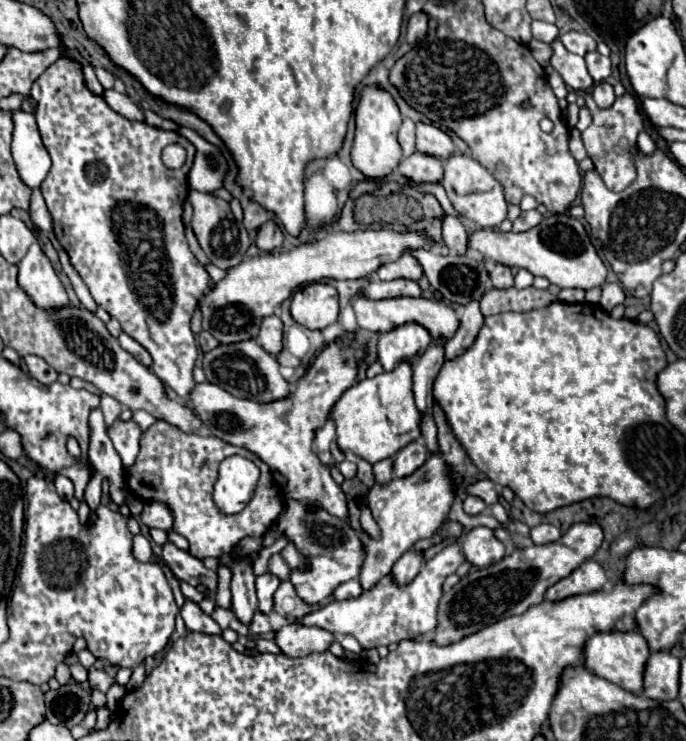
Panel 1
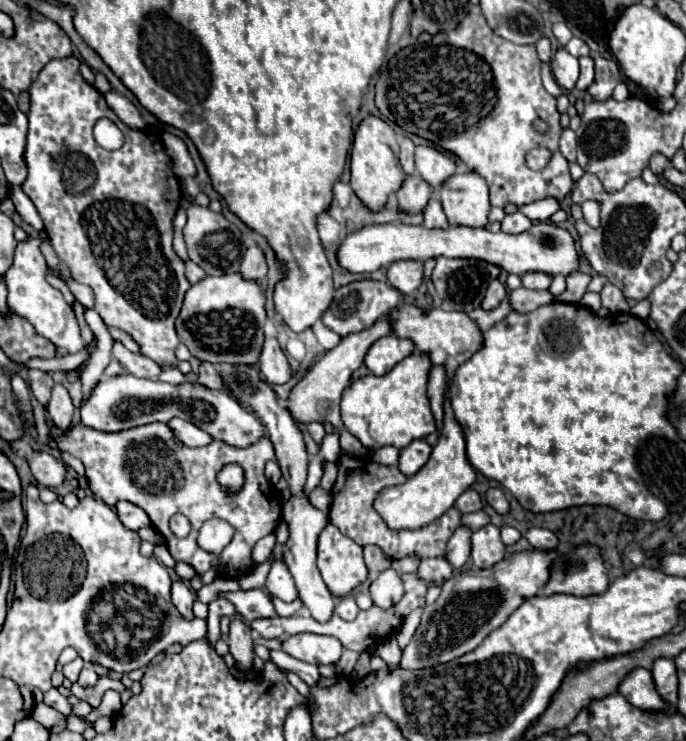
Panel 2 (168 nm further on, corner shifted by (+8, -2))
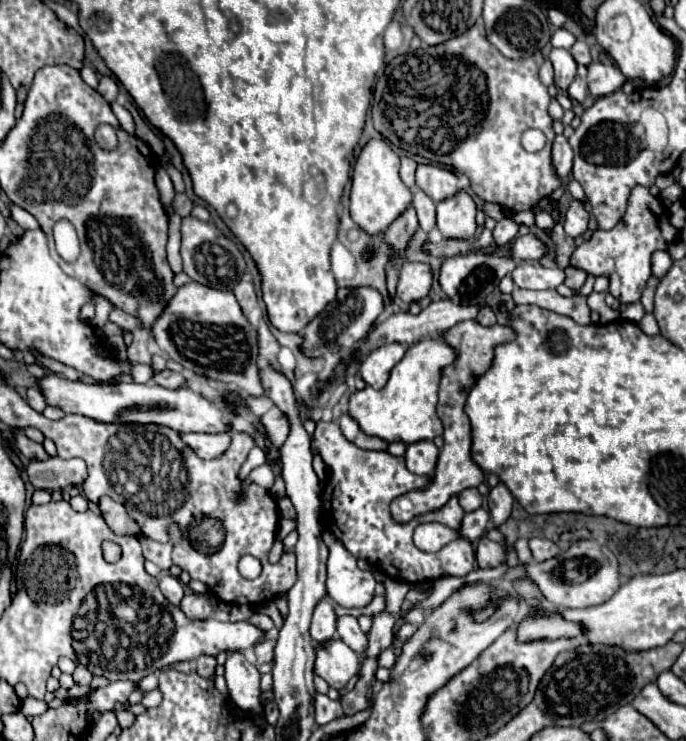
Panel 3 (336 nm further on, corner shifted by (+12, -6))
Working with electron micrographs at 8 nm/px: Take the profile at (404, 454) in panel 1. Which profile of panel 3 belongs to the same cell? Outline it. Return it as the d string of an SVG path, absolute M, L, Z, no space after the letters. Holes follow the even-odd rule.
M418 441L406 447L404 453L406 459L406 467L408 471L416 473L416 475L430 475L436 467L436 459L438 459L438 447L432 441Z

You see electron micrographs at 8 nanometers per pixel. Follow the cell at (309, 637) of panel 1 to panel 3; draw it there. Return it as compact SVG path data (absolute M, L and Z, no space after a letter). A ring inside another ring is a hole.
M342 639L316 643L314 673L326 679L330 687L342 689L348 683L348 679L358 673L358 667L360 667L358 655Z

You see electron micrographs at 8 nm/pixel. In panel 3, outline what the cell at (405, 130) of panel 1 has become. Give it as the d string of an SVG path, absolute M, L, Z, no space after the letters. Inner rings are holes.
M402 157L402 165L400 165L400 177L404 181L406 187L410 189L416 189L416 183L414 183L414 171L416 171L416 161L410 159L410 157Z

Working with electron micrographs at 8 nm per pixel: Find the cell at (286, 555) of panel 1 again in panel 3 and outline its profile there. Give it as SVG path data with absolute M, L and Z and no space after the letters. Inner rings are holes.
M320 599L314 615L312 615L312 625L310 625L310 635L314 641L322 643L332 639L336 633L336 613L332 603L328 603L326 599Z

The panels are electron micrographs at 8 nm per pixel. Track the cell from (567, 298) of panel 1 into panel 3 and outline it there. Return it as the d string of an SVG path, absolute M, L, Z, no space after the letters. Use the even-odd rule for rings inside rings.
M566 267L564 273L566 273L566 281L564 281L564 283L566 283L570 289L580 289L580 287L584 285L586 277L588 277L586 271L580 271L580 269L576 269L576 267Z

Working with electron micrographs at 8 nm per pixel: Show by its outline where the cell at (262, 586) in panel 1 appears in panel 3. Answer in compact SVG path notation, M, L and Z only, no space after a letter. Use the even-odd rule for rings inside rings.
M254 613L250 619L248 619L252 625L256 625L256 627L260 627L262 631L270 631L272 627L274 627L274 623L272 623L272 619L268 617L268 615L264 615L264 613Z

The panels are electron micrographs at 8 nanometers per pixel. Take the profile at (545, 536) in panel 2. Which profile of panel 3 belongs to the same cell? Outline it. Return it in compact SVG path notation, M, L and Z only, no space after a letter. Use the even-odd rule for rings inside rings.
M534 537L528 541L530 545L530 551L532 551L532 557L534 561L546 561L546 559L552 559L560 553L560 549L550 541L550 539L540 539L540 537Z

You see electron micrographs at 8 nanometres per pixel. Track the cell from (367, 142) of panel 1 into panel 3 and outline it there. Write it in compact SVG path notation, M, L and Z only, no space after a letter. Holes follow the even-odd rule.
M370 139L362 147L354 163L352 189L350 189L350 215L370 235L384 233L386 227L392 223L392 219L396 219L412 203L412 193L402 183L398 169L400 169L400 157L382 139Z

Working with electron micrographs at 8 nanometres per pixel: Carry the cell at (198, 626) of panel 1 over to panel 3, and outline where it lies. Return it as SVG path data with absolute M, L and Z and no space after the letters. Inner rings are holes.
M164 573L158 577L158 583L160 583L160 591L164 593L164 597L172 603L172 605L180 605L182 603L182 597L184 597L184 585L180 583L180 579L172 577L170 573Z

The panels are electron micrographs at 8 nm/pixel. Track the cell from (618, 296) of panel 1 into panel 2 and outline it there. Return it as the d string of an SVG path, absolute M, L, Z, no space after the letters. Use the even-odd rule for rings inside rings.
M606 283L604 285L604 289L602 289L602 305L608 309L608 311L612 311L612 313L628 313L630 311L630 307L628 307L628 303L626 303L626 297L622 295L622 291L618 289L618 287L614 287L612 283Z

